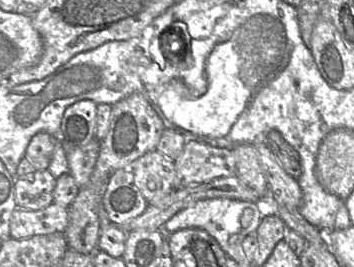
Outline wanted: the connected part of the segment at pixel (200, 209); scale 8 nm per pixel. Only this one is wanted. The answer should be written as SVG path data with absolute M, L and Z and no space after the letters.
M230 198L200 200L171 217L160 231L164 240L175 231L200 228L216 239L223 251L226 245L234 246L236 230L240 229L240 218L245 209L253 209Z

